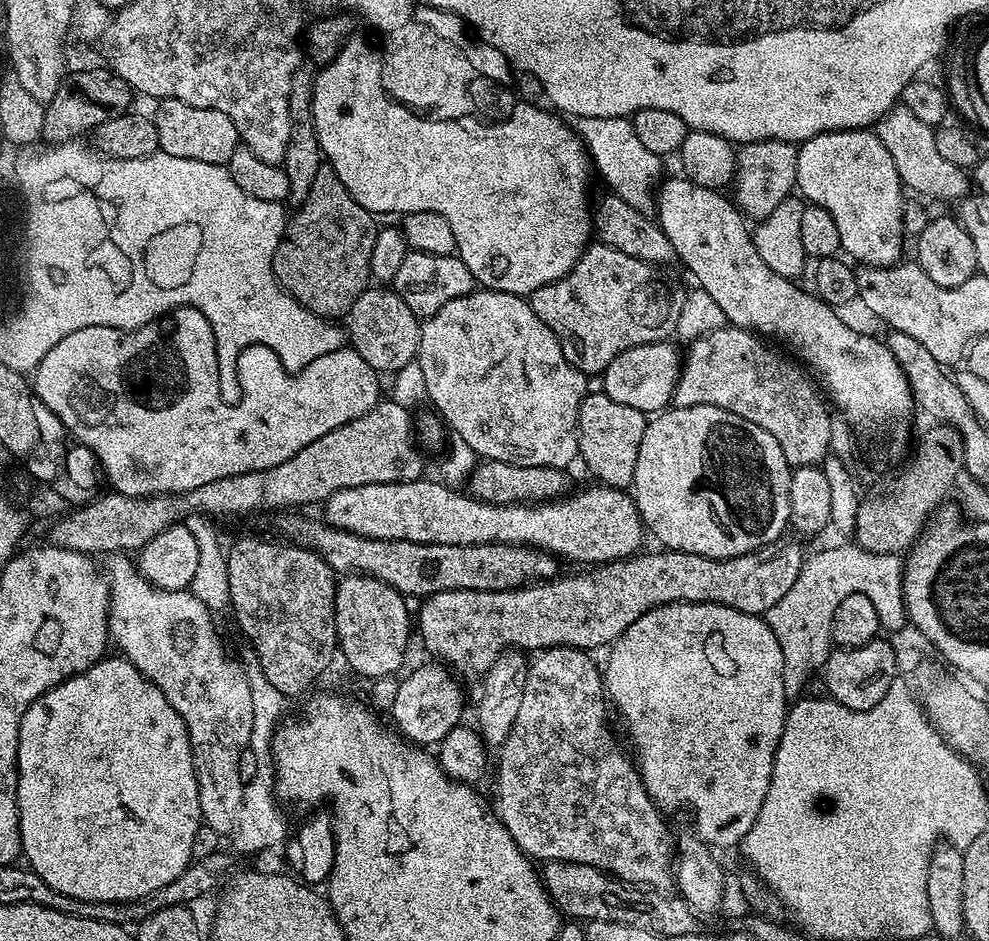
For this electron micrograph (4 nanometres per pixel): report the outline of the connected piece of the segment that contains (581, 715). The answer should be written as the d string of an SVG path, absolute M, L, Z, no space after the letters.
M550 648L539 653L537 660L533 659L528 665L526 690L522 690L522 707L518 709L518 718L514 718L514 726L506 738L506 742L498 749L500 769L496 772L496 804L495 811L500 821L510 830L510 838L518 842L520 849L533 861L547 862L578 862L586 866L594 866L598 870L625 880L628 884L639 884L657 890L663 889L664 884L671 885L674 880L674 836L668 833L661 809L648 796L640 773L633 761L616 745L612 732L608 729L609 705L606 703L606 689L601 665L591 660L589 653L582 648Z

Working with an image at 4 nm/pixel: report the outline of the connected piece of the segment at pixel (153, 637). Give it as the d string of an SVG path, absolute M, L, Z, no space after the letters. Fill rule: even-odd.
M112 554L107 560L109 641L166 694L166 702L186 722L203 823L215 832L231 834L242 810L245 786L238 774L238 758L242 749L253 743L252 727L258 712L245 665L228 657L212 621L214 612L195 594L153 587L137 571L131 555Z

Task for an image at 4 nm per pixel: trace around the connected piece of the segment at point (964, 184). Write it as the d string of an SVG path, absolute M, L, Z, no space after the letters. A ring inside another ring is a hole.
M903 106L891 108L875 125L874 131L882 146L886 146L890 158L894 158L894 167L898 169L900 183L909 193L920 198L929 196L932 200L952 200L951 202L959 202L969 195L969 173L946 162L946 158L938 154L938 149L934 146L934 129L926 126L926 122L914 118L910 110Z

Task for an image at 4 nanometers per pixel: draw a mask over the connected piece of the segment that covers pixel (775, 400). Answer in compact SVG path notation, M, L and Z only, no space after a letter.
M731 326L719 328L691 341L682 360L672 404L678 408L718 406L722 410L730 410L730 414L738 414L738 418L746 418L746 422L762 426L766 434L774 437L782 446L782 454L786 454L786 462L793 469L820 466L830 455L829 405L810 379L809 373L799 363L793 362L787 355L779 356L774 349L767 348L763 343L767 344L757 333Z

